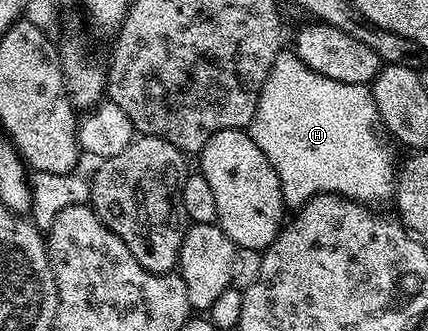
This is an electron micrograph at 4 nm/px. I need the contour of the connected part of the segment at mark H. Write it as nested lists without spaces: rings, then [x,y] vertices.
[[[282,51],[275,59],[275,63],[263,83],[257,110],[253,116],[253,122],[247,127],[247,132],[251,139],[255,139],[255,147],[259,147],[259,151],[263,151],[263,155],[267,155],[267,163],[271,163],[271,167],[275,167],[275,175],[279,175],[279,179],[281,180],[283,199],[290,210],[296,211],[300,209],[312,197],[317,197],[321,193],[339,193],[341,196],[349,198],[350,201],[359,201],[361,204],[370,207],[380,206],[377,205],[380,201],[392,202],[394,200],[395,161],[393,165],[393,157],[389,154],[388,147],[385,146],[386,138],[379,128],[377,108],[375,107],[375,99],[373,98],[373,91],[370,86],[356,85],[355,83],[339,83],[339,79],[327,79],[327,75],[311,71],[311,67],[307,67],[307,63],[303,63],[303,59],[299,59],[296,52]]]

